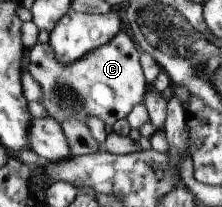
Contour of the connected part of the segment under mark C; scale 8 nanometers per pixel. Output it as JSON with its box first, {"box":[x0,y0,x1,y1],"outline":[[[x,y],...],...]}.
{"box":[29,30,148,127],"outline":[[[123,30],[111,43],[93,49],[91,55],[69,65],[57,61],[49,41],[34,45],[29,52],[29,72],[42,88],[41,103],[59,124],[73,117],[85,122],[93,115],[114,127],[121,119],[129,118],[146,94],[148,85],[142,73],[141,55]]]}

